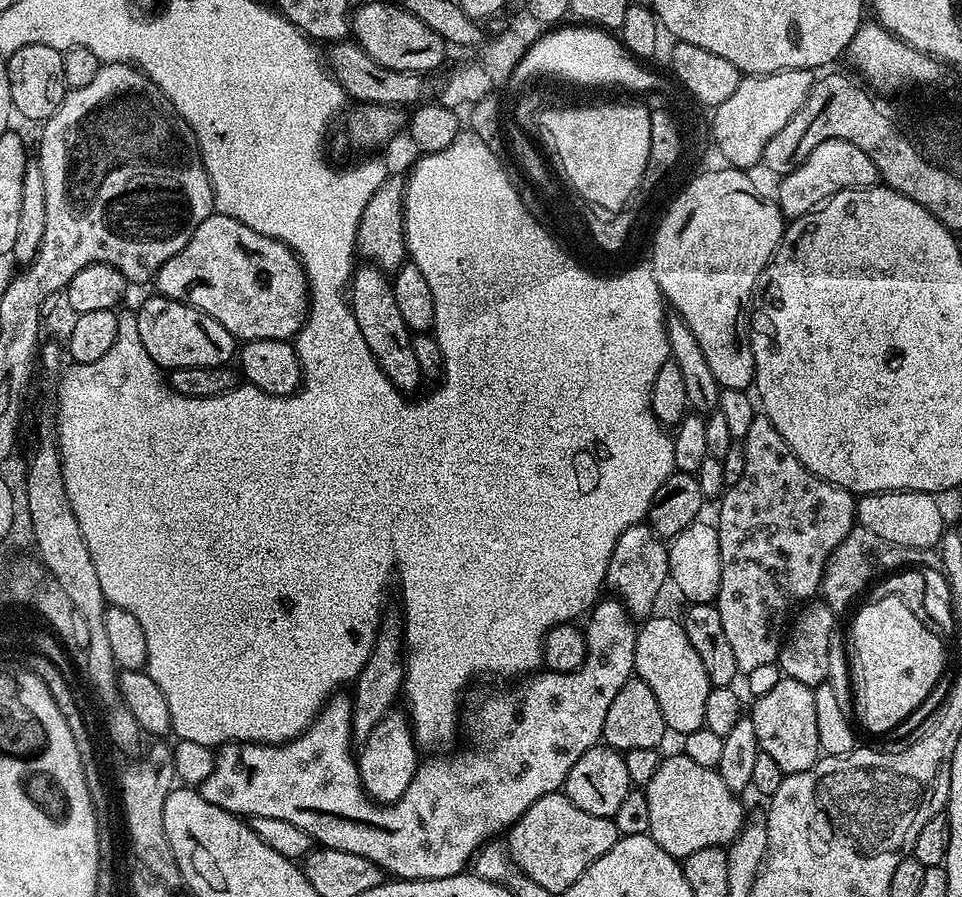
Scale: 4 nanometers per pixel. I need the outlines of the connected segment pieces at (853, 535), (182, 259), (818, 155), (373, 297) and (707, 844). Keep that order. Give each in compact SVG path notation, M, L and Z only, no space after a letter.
M853 526L850 534L846 534L846 538L842 538L840 545L832 551L828 564L824 568L824 581L820 584L823 603L832 607L833 612L843 614L848 607L851 609L861 599L861 597L859 598L860 591L868 583L871 585L881 574L908 570L913 566L920 570L929 570L928 568L940 570L942 569L942 558L936 548L898 546L878 538L878 534L873 534L871 530Z
M219 214L208 216L206 222L190 234L190 242L186 242L186 246L182 246L182 250L158 270L154 287L159 295L210 314L210 318L226 326L229 334L240 342L291 341L308 317L308 279L298 257L282 242L266 238L258 234L258 230L250 230L250 226L242 226L242 222Z
M830 138L814 146L814 150L810 150L808 157L793 172L782 177L774 200L785 217L795 218L820 207L825 200L842 190L875 188L880 183L878 166L870 162L870 157L863 150L858 150L858 146L851 142L842 142L842 138Z
M364 262L353 271L346 289L346 299L354 314L354 322L358 322L358 330L362 330L362 338L366 338L366 346L370 346L370 354L378 362L378 366L390 378L394 387L405 393L412 394L422 383L418 370L418 361L414 359L412 336L402 322L402 313L394 302L394 290L391 279L380 268Z
M683 754L665 755L654 778L644 788L650 809L650 826L647 835L666 854L683 858L694 854L694 850L719 848L732 843L746 819L746 811L740 805L741 797L722 782L714 768L698 766Z

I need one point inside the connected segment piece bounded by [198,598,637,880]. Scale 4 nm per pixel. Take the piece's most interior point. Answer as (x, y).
(524, 739)

